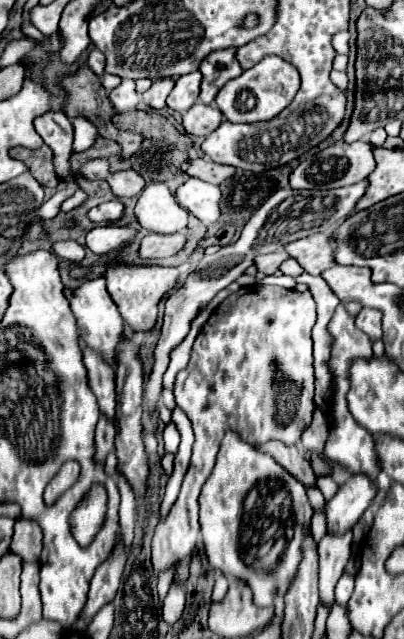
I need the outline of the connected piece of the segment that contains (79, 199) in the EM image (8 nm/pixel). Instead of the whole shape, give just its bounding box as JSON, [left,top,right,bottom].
[62,189,88,213]

